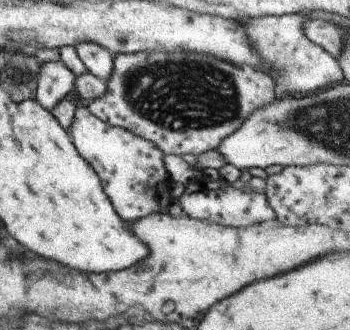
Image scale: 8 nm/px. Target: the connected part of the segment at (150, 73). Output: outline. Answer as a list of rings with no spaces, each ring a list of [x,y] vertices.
[[[132,52],[132,53],[117,53],[112,56],[112,67],[109,78],[105,81],[103,92],[93,99],[87,106],[88,111],[101,119],[109,126],[118,126],[119,128],[127,129],[135,136],[143,137],[144,140],[155,143],[155,146],[162,150],[164,154],[172,153],[172,155],[198,155],[204,151],[215,149],[217,145],[231,133],[234,133],[242,122],[254,111],[264,106],[269,106],[274,100],[274,83],[272,78],[262,70],[255,70],[242,66],[238,69],[234,64],[226,63],[226,61],[216,61],[216,57],[204,55],[204,53],[174,53],[174,55],[166,55],[166,53],[156,52]]]

